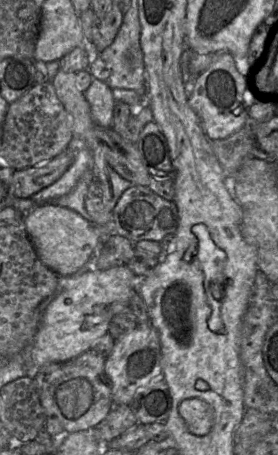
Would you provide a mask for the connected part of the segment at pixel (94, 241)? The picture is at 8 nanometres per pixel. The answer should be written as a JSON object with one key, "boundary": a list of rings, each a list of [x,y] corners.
{"boundary":[[[46,203],[23,215],[26,232],[37,255],[58,277],[77,272],[86,264],[99,242],[99,228],[71,209]]]}

